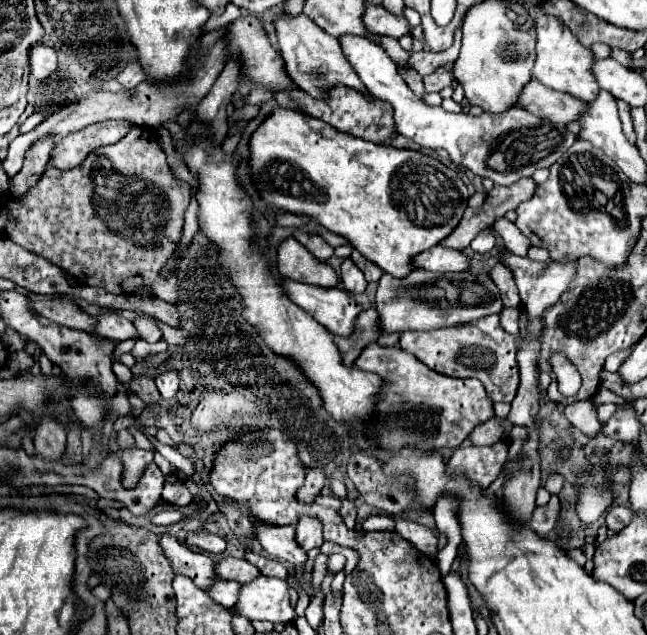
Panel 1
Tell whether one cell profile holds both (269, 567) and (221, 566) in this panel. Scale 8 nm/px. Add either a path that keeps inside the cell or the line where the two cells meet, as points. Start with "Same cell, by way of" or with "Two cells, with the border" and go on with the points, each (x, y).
Two cells, with the border (244, 559), (250, 562), (251, 564), (254, 564), (260, 570), (260, 574)

